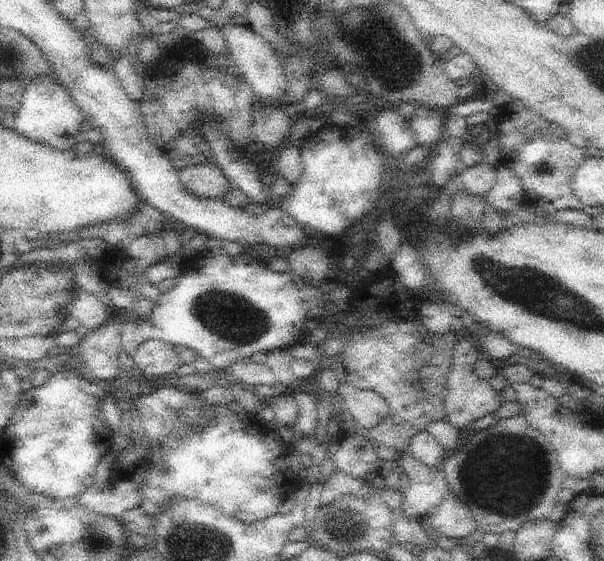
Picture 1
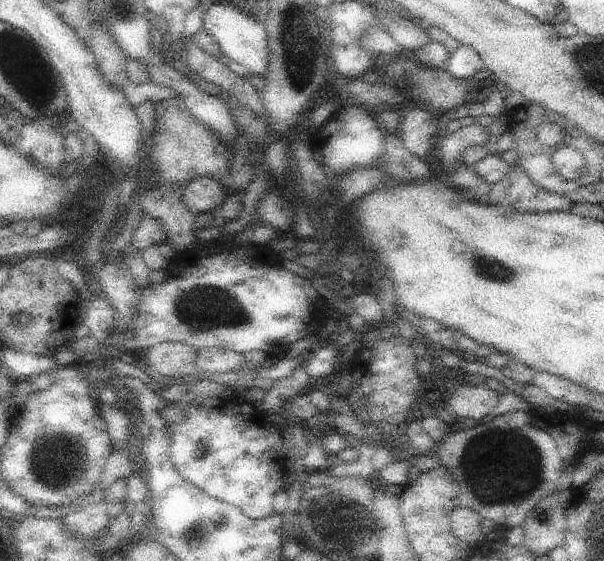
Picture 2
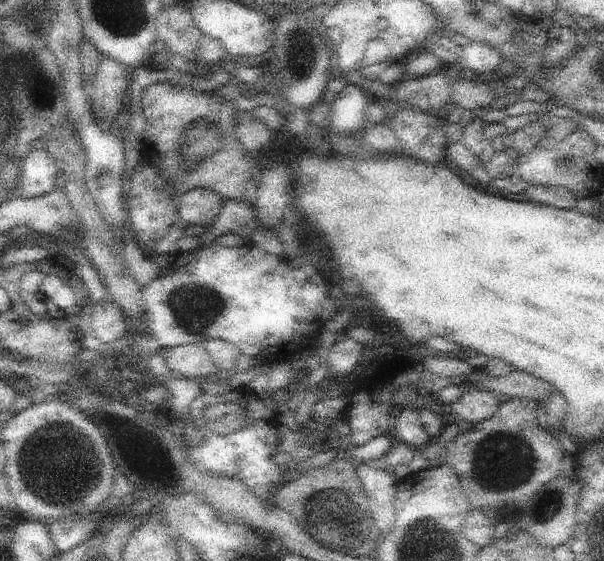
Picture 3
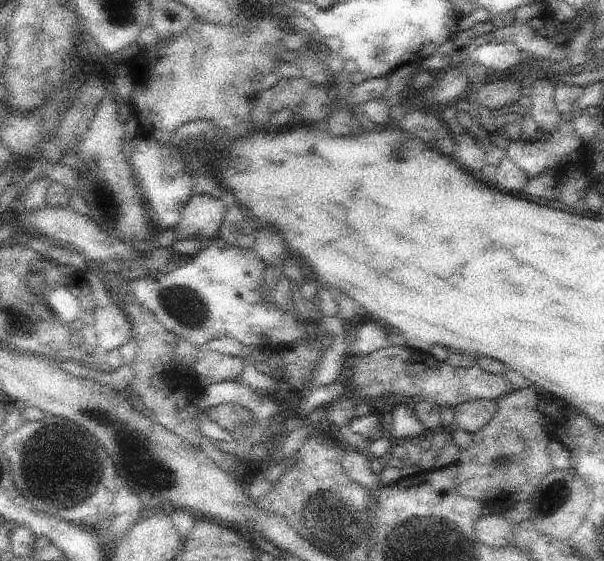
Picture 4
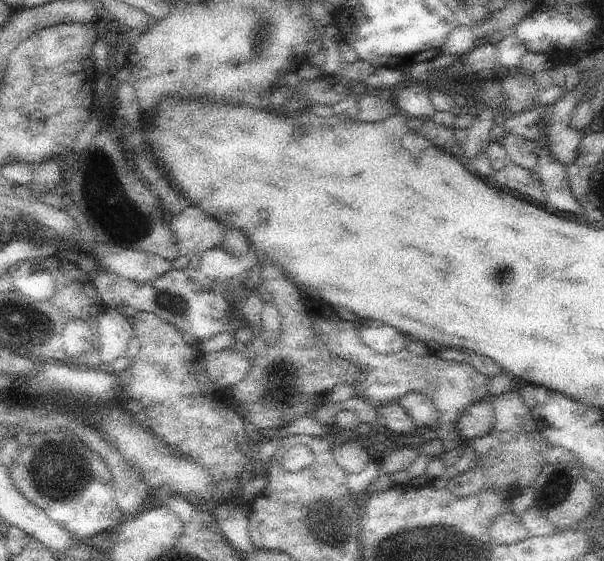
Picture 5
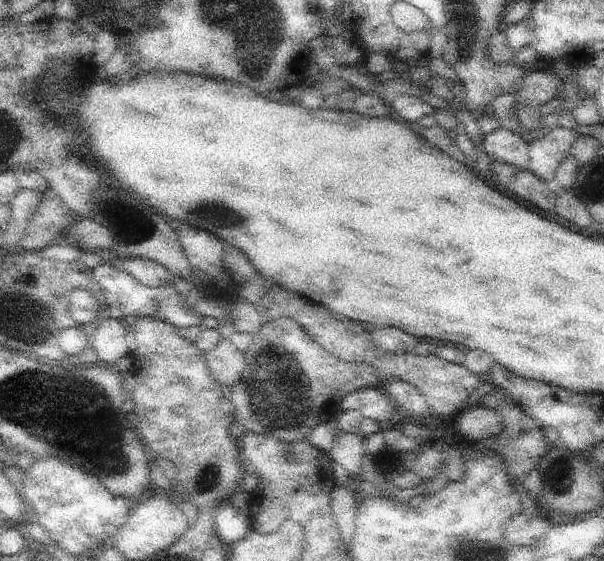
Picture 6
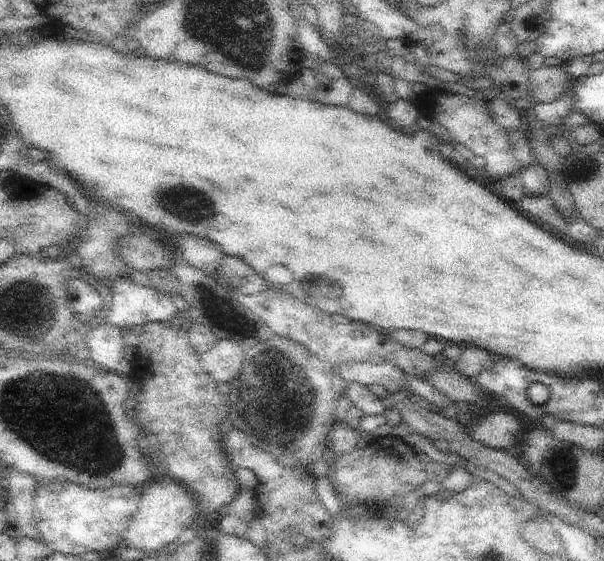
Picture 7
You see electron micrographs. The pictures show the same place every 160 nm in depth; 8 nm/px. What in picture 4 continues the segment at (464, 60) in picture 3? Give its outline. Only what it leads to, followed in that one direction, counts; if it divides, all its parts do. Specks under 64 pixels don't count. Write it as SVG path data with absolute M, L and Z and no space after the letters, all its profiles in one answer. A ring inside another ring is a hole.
M512 41L491 42L473 50L468 58L484 64L494 75L497 75L504 70L511 70L516 64L521 64L521 50Z

